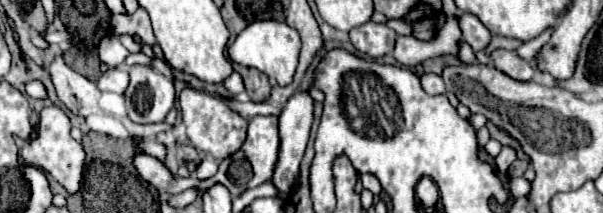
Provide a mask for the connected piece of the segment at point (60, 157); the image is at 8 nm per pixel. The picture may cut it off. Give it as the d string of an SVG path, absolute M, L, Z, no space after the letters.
M44 107L40 111L40 129L38 129L38 137L36 141L30 143L22 143L20 147L20 159L26 165L36 165L42 167L44 171L48 171L60 185L66 187L68 193L78 193L80 183L82 183L82 175L84 175L84 165L86 165L86 155L80 143L76 143L70 137L70 119L68 115L60 109L60 107Z

